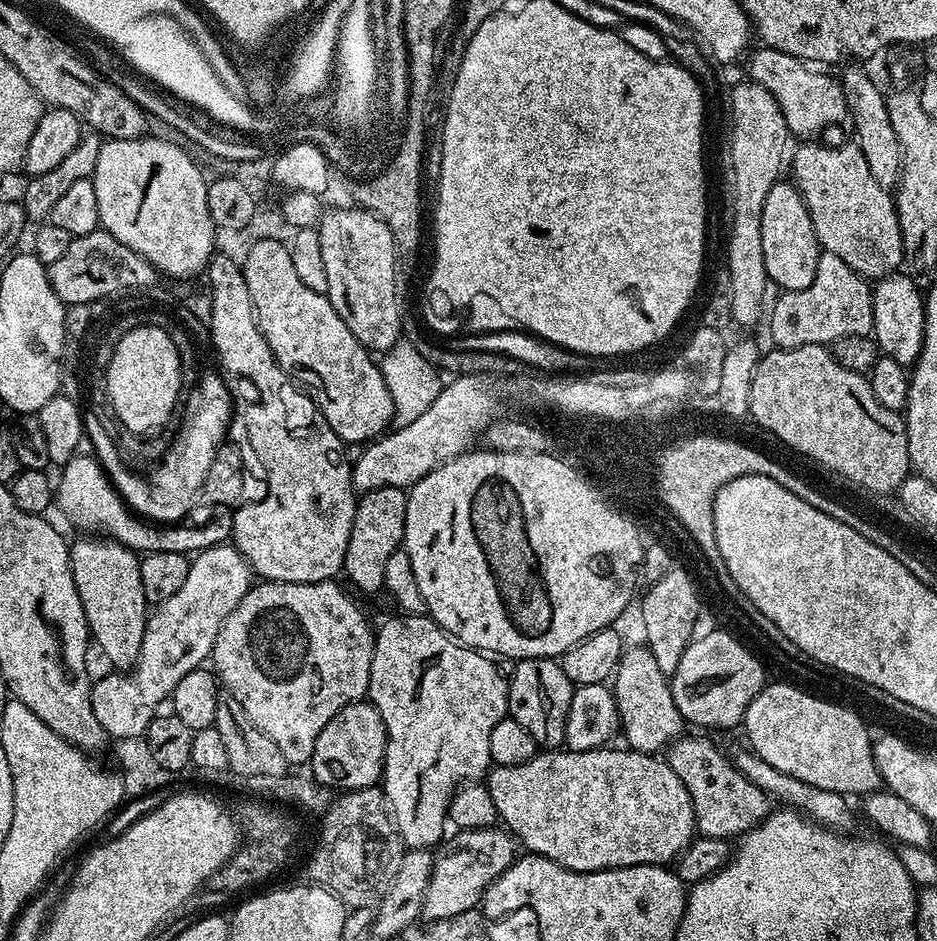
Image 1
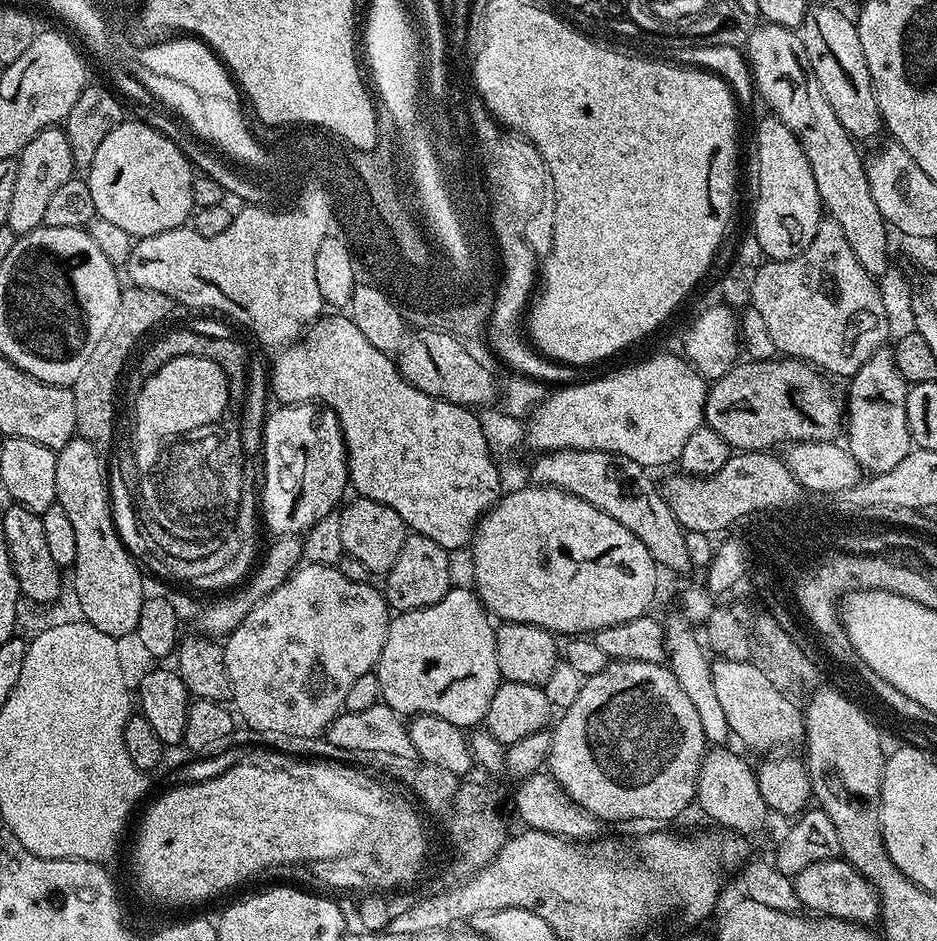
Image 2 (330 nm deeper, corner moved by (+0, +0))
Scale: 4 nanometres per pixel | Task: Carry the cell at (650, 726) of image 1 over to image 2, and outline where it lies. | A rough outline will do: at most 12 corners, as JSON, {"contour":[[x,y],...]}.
{"contour":[[731,747],[705,751],[695,803],[755,837],[770,817],[753,765]]}

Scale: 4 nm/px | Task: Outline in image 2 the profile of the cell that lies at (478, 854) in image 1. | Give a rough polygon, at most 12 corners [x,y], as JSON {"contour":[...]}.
{"contour":[[614,660],[547,771],[607,820],[676,820],[706,741],[664,664]]}

